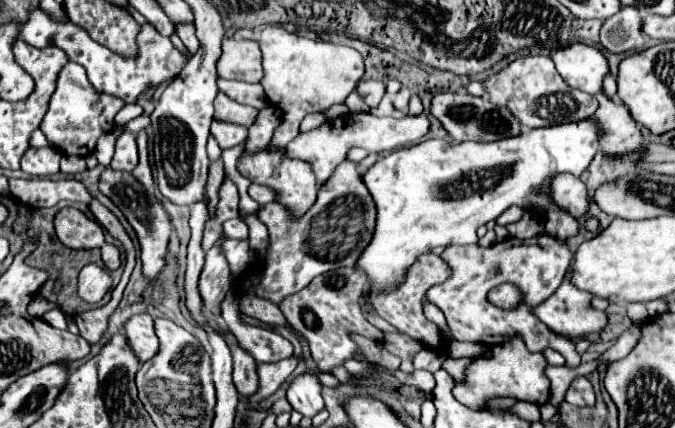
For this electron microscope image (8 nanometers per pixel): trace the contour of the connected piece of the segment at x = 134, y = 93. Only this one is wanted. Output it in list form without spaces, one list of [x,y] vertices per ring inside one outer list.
[[[43,10],[31,12],[31,16],[29,16],[27,24],[23,26],[19,38],[29,42],[35,48],[45,48],[45,46],[49,46],[49,42],[53,42],[55,46],[59,46],[61,50],[67,52],[71,62],[77,62],[87,70],[89,82],[95,86],[95,90],[119,96],[127,104],[135,102],[139,92],[143,92],[149,84],[159,86],[163,80],[177,76],[181,72],[183,64],[187,62],[185,56],[171,44],[171,40],[161,36],[151,24],[141,26],[141,32],[137,36],[137,44],[139,44],[139,56],[137,58],[125,58],[125,56],[119,56],[115,52],[109,52],[109,48],[97,44],[83,28],[75,26],[73,22],[57,24]]]

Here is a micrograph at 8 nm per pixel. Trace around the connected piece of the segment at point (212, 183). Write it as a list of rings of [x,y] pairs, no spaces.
[[[219,158],[219,160],[209,164],[209,180],[207,180],[207,188],[205,188],[207,190],[207,194],[205,194],[207,204],[211,204],[211,216],[209,218],[215,216],[215,204],[219,202],[217,194],[219,194],[223,180],[225,180],[225,168],[223,168],[223,160]]]

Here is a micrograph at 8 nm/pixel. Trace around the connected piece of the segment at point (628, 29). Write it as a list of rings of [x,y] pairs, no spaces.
[[[621,8],[601,28],[601,44],[613,54],[629,54],[645,48],[645,36],[641,32],[643,18],[637,8]]]

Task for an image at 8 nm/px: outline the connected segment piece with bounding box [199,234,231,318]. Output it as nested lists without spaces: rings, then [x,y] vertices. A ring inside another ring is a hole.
[[[221,234],[221,238],[211,246],[211,250],[205,252],[205,266],[203,266],[201,280],[199,280],[201,298],[215,318],[219,318],[221,300],[231,286],[231,270],[229,270],[225,256],[221,254],[221,244],[225,240],[227,240],[225,234]]]

